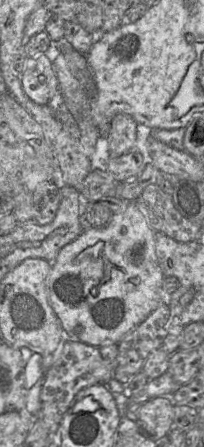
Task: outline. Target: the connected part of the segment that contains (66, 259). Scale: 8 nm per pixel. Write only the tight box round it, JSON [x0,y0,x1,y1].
[47,202,165,347]

